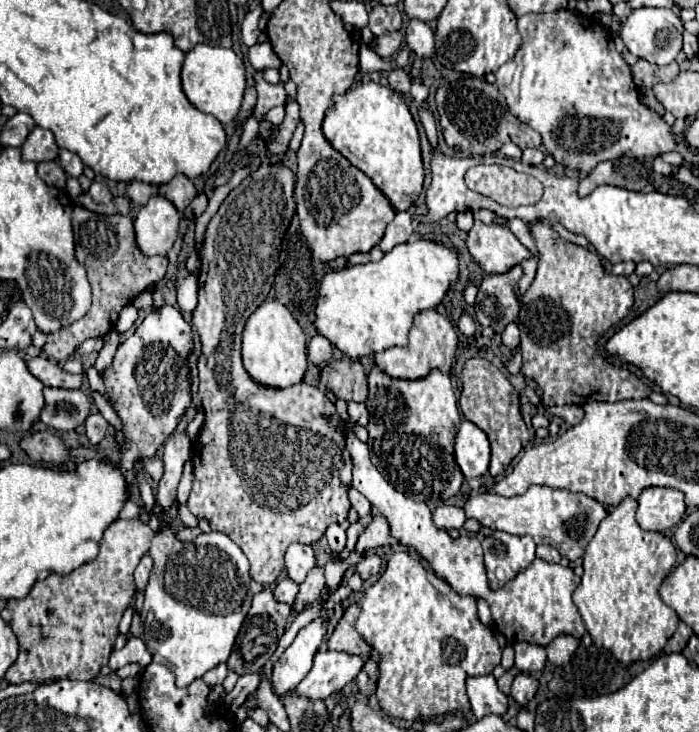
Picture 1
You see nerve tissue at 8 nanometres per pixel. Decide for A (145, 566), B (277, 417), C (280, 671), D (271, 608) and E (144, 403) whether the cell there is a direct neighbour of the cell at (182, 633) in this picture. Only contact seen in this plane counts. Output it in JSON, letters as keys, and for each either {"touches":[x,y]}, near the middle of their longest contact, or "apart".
{"A":{"touches":[150,571]},"B":{"touches":[239,547]},"C":"apart","D":{"touches":[240,627]},"E":{"touches":[167,439]}}

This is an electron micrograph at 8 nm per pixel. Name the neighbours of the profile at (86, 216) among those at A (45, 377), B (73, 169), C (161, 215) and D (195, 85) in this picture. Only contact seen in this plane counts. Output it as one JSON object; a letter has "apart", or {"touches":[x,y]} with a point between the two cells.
{"A":{"touches":[51,358]},"B":"apart","C":{"touches":[138,245]},"D":"apart"}

